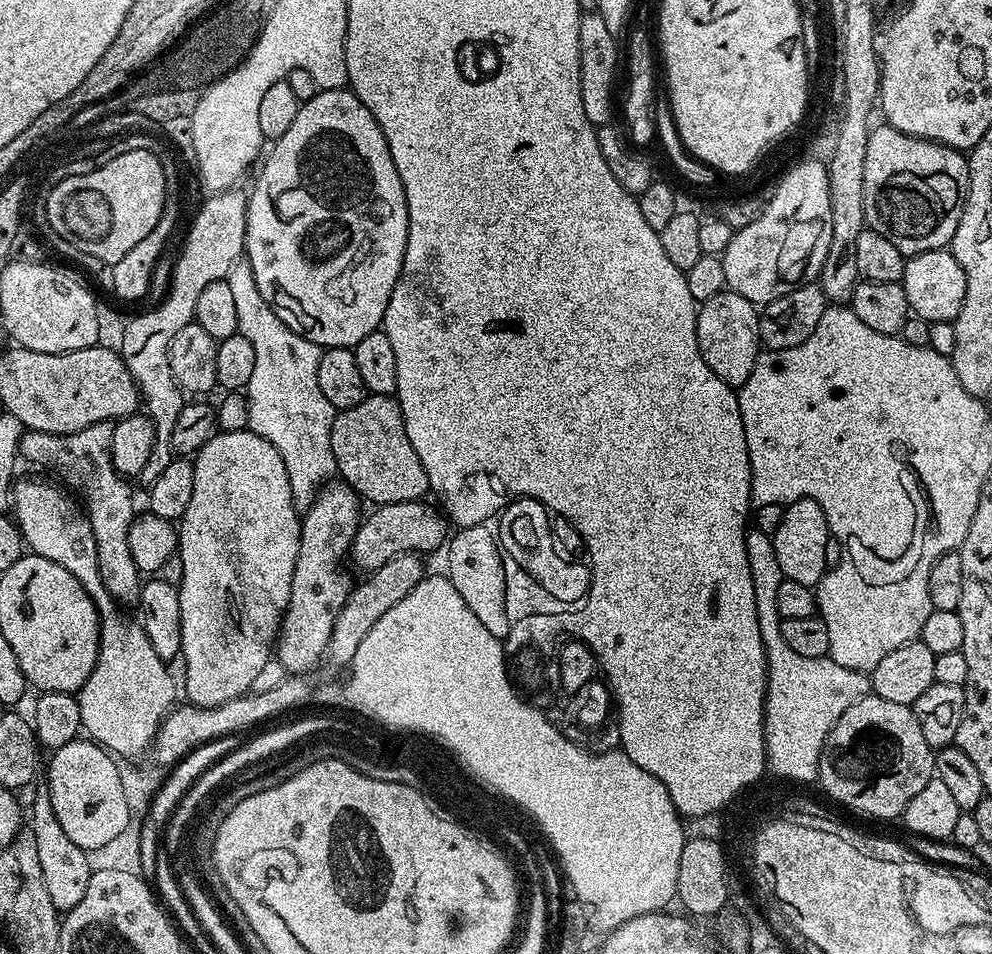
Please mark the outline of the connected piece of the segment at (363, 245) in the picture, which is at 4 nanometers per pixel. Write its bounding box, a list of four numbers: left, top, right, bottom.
[244,87,408,348]

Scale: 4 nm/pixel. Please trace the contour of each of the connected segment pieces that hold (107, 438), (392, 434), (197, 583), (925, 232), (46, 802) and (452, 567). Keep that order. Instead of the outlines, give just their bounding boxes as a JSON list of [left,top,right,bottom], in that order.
[[20,420,142,606],[330,395,430,506],[178,430,300,708],[864,126,968,257],[30,783,94,914],[446,524,510,640]]

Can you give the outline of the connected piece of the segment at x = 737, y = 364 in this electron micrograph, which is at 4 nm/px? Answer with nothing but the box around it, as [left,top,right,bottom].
[696,290,762,390]

